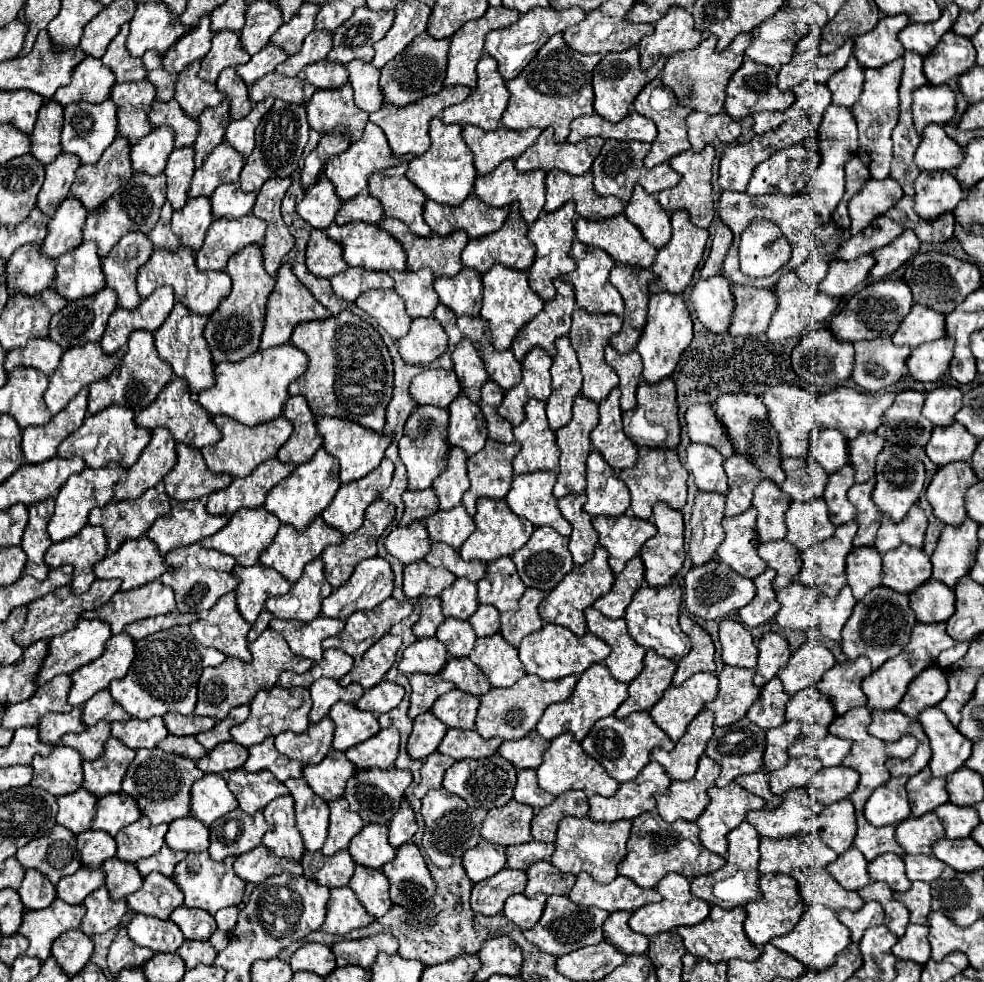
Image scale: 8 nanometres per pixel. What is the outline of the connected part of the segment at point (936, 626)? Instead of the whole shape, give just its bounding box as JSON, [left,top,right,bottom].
[863,623,955,711]

